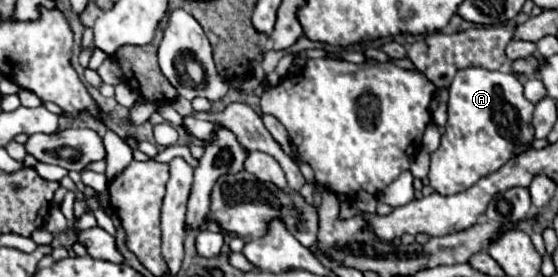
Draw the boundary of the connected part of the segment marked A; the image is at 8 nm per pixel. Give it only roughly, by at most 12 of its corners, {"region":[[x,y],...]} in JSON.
{"region":[[457,71],[431,187],[465,191],[535,141],[515,75]]}

